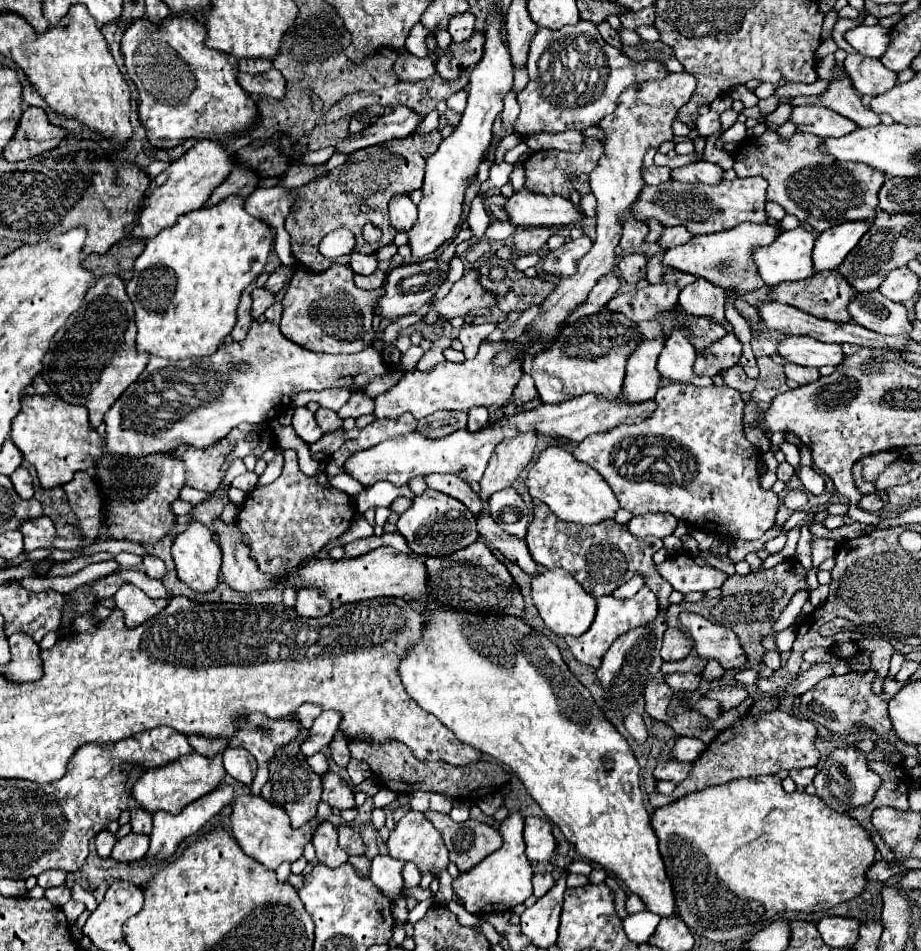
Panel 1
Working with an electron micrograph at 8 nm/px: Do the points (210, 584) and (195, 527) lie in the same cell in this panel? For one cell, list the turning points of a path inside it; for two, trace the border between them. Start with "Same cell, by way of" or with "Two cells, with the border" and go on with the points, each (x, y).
Same cell, by way of (194, 562)

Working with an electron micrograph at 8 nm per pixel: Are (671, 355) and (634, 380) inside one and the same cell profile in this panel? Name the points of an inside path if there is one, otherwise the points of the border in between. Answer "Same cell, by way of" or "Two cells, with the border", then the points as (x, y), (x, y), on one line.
Two cells, with the border (663, 383), (659, 373), (657, 373), (656, 366), (657, 359), (665, 348), (665, 341), (669, 336)

